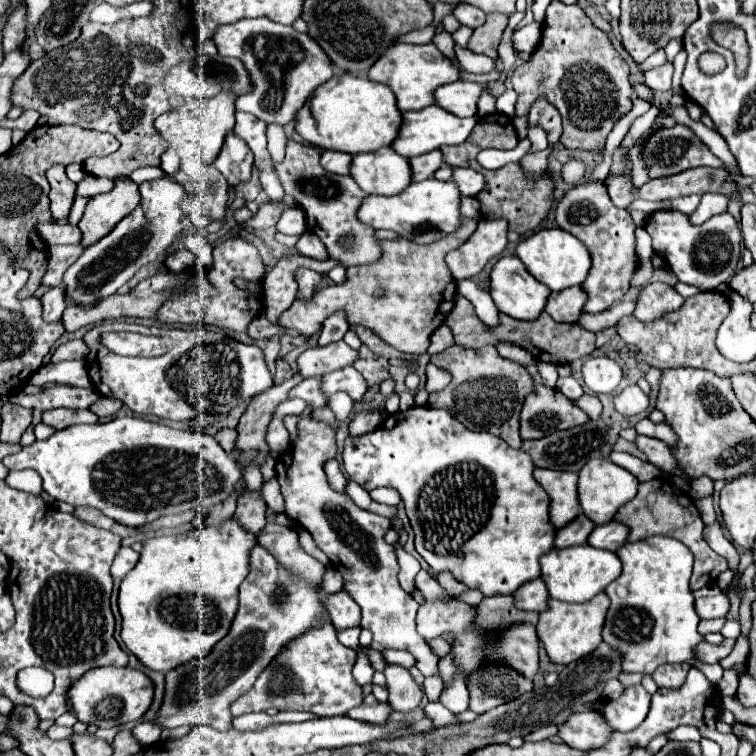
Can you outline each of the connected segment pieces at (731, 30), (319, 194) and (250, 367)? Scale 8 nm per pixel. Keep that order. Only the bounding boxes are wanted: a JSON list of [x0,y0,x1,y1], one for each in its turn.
[[711,24,749,78],[275,140,383,268],[85,322,273,420]]

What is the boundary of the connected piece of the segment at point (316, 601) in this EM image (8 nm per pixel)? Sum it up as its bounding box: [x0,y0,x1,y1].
[155,546,327,730]

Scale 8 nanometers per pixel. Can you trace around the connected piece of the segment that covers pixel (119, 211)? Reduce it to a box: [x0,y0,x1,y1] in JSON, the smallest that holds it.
[79,176,139,248]

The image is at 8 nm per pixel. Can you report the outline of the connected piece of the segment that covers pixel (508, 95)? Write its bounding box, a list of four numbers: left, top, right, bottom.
[497,88,517,118]

